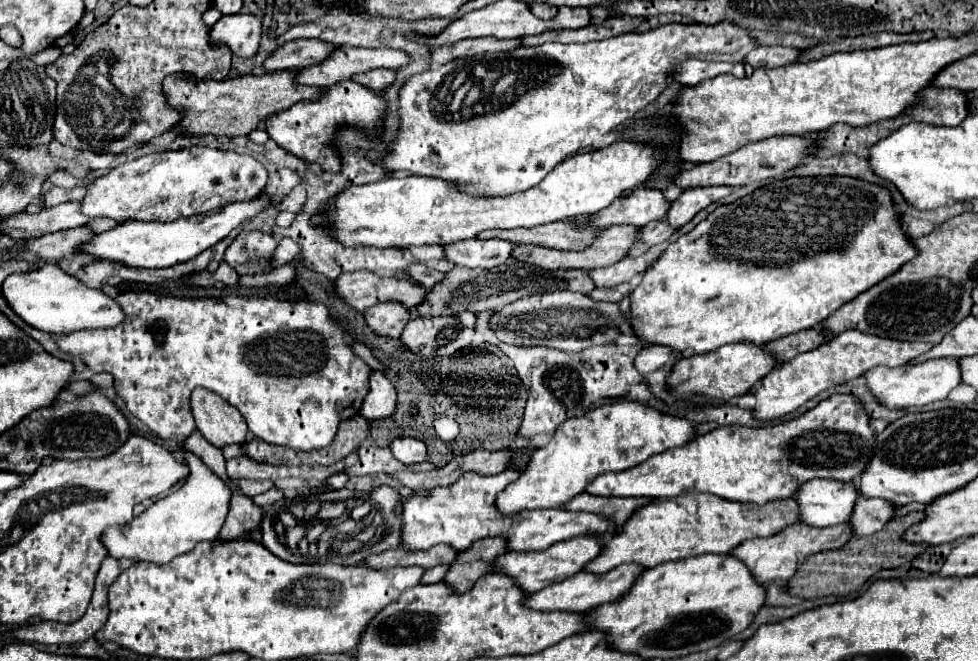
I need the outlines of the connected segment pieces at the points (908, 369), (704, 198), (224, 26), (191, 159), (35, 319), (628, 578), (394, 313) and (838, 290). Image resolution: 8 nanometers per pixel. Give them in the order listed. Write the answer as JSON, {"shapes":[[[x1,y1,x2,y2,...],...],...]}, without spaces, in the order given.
{"shapes":[[[932,359,918,365,902,365,902,367,874,367,864,373,866,387,874,395,874,399,886,409,906,409,906,407,922,407,934,403,938,399,946,399,946,395,960,385,960,367,956,359]],[[698,187,698,189,686,189,668,209,666,221,670,227,678,229,686,225,700,209,706,209,710,203,726,197,732,193,732,187]],[[254,13,222,15,210,33,214,43,226,45,238,57,254,57,260,47,262,21]],[[194,145,180,151,160,151,136,161,122,163,106,175,96,177,80,201,80,213,90,219,108,217,122,221,170,223,180,217,212,213,230,203,256,199,268,181,268,171,250,155,230,153]],[[44,263,42,267,28,273,10,275,2,283,2,297,12,307,12,311,28,325,52,335,72,333,78,329,114,327,124,319,124,311,116,305,112,297,104,295,98,289,86,287,54,263]],[[632,563,618,565,602,575,592,575,592,573,580,571,560,583,552,583,546,589,530,593,524,599,524,605,528,605,528,609,534,609,534,611,582,613,584,609,592,609,592,605,600,605,600,601,612,601,612,597,620,597,620,593,624,593,624,589,628,589,628,585,632,585,632,577,636,577,636,573,640,573,640,567,632,565]],[[392,303,374,305,364,313,364,321,368,323,368,327,376,335,390,337,390,339,400,337,408,319,410,319,410,311,406,311,404,305,392,305]],[[838,175,834,177,790,177,782,181,772,181,772,183,758,187,754,193,742,199,736,199,734,203,720,205,706,219,702,219,692,231,680,235,674,243,668,245,668,249,644,271,642,281,630,293,630,327,640,341,648,345,664,345,680,353,690,353,690,351,710,353,722,345,742,343,742,341,764,345,768,341,798,333,802,329,816,327,826,317,830,317,834,311,838,311,844,303,852,301,854,297,870,289,872,285,880,283,884,277,896,273,896,269,908,263,912,255,916,255,916,249,912,249,910,239,902,231,898,215,894,213,894,207,892,207,892,197,884,187,872,185,860,179,852,179,852,177,838,177]]]}

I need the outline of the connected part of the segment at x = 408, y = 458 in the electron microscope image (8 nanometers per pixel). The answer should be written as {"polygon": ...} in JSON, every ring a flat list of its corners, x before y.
{"polygon":[[398,437,390,443,390,449,398,457,398,461,402,461,404,465,426,461,426,445,420,439]]}

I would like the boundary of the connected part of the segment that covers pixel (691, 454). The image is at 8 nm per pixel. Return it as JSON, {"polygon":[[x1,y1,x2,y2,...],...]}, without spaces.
{"polygon":[[832,395,820,401,814,409,806,411,800,417,794,417,784,423,766,425,766,427,740,427,726,425,712,429,704,435,694,437,682,447,668,449,658,453,644,463,616,473,598,475,588,487,586,493,596,497,676,497,684,493,712,493,728,501,756,503,764,505,774,499,788,499,804,481,810,479,834,479,834,481,854,481,868,465,868,457,874,449,874,433,870,429,870,417,858,403,854,395]]}

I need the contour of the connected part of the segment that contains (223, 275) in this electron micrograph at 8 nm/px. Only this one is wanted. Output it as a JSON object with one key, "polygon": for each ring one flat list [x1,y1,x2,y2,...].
{"polygon":[[220,261,220,267,212,273,212,277,216,281,222,281,228,287,238,287,238,281,240,281,240,275,226,261]]}

